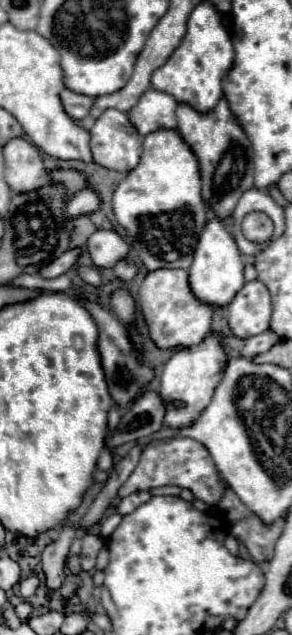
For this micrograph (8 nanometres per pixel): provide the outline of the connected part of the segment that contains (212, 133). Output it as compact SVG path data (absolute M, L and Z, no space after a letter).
M223 96L217 106L209 112L199 112L189 104L177 106L177 122L179 132L185 142L191 146L195 156L199 158L201 166L201 180L203 180L203 198L207 198L207 206L215 208L215 216L225 218L231 214L243 196L245 190L255 186L253 180L253 148L243 130L237 122L237 116L231 112L227 98Z

